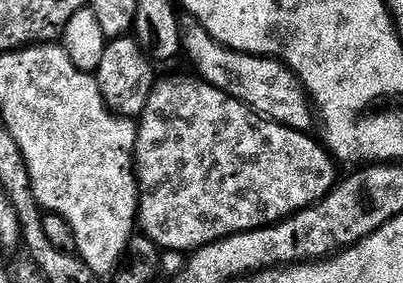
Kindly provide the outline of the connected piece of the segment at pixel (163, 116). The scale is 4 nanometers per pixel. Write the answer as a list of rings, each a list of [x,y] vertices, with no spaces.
[[[200,76],[193,77],[165,77],[156,82],[145,109],[141,112],[137,127],[137,151],[135,154],[135,172],[139,182],[139,229],[146,233],[157,245],[165,249],[174,249],[181,253],[184,249],[196,251],[205,245],[216,241],[222,241],[225,237],[231,237],[236,233],[247,233],[252,229],[262,229],[264,225],[275,225],[278,221],[293,216],[301,209],[306,209],[322,201],[333,190],[339,180],[337,168],[338,162],[334,160],[328,149],[320,140],[312,141],[308,132],[299,129],[289,129],[278,121],[271,121],[258,114],[257,110],[250,109],[239,99],[235,99],[229,93],[217,89],[202,81]]]

